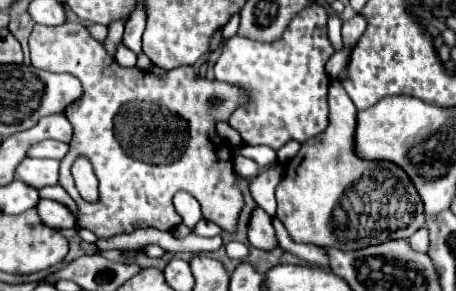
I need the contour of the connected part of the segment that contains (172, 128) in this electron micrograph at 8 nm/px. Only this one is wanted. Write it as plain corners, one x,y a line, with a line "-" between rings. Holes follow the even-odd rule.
64,23
60,27
34,25
30,35
30,55
34,67
54,73
72,73
84,87
82,97
66,109
66,117
74,127
74,137
70,141
68,157
64,157
60,163
60,185
78,205
80,227
90,229
98,239
110,239
114,235
134,233
136,229
146,227
172,231
182,223
182,217
172,205
172,197
176,191
188,191
198,199
204,219
214,221
228,233
236,233
238,215
244,207
244,195
238,189
238,179
234,175
232,145
218,135
216,123
228,121
238,107
248,105
250,93
244,87
228,85
216,79
208,81
196,75
194,67
190,65
176,67
164,75
142,71
138,67
120,67
106,47
98,43
82,23
-
212,95
222,99
220,107
210,103
-
78,157
86,157
92,163
100,181
100,199
96,203
84,201
74,185
70,169

